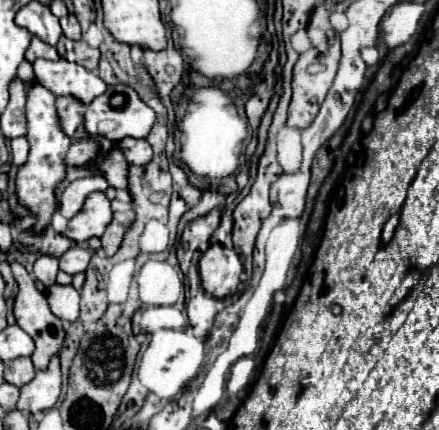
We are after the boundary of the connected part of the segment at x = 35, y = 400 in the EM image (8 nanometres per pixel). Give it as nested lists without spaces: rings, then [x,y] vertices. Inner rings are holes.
[[[59,352],[51,358],[47,370],[37,372],[35,378],[21,388],[21,398],[17,410],[27,410],[31,414],[49,410],[55,406],[61,394],[61,362]]]

